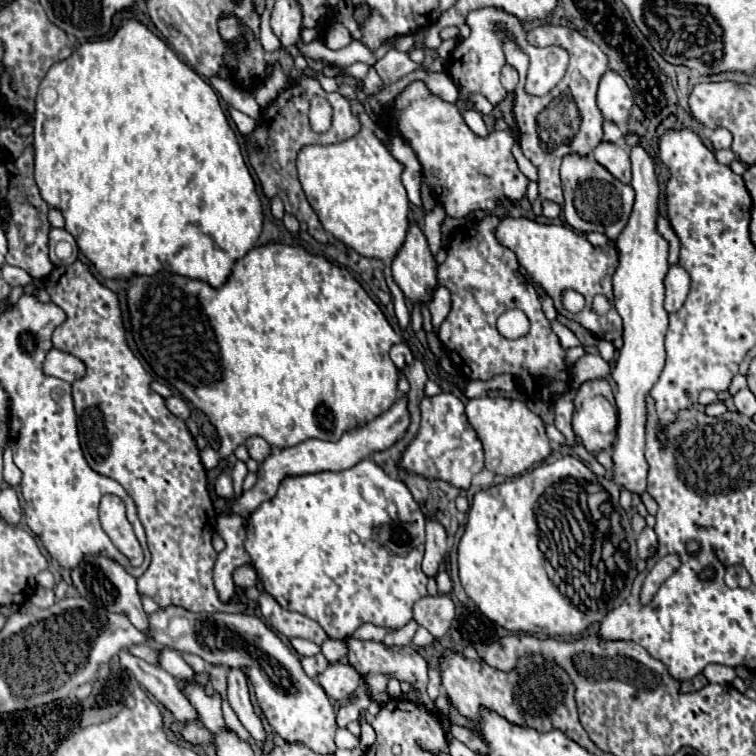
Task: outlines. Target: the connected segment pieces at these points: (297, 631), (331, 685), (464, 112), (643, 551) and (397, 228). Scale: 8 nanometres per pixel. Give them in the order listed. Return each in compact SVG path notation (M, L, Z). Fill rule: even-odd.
M247 588L245 598L257 600L263 618L267 620L267 624L275 632L279 632L287 638L295 638L295 636L305 638L305 640L311 640L315 644L321 644L327 640L327 634L323 632L323 628L315 620L311 620L299 612L283 610L267 592L257 592L255 588Z
M329 664L327 670L323 674L317 676L317 682L323 686L323 690L327 692L329 698L335 700L347 700L355 694L357 686L361 684L363 676L349 664Z
M461 106L461 116L463 116L463 120L467 122L467 126L469 126L469 128L471 128L471 130L473 130L477 136L481 136L481 138L489 136L489 130L487 130L485 122L483 122L481 114L479 114L475 108Z
M645 528L645 530L639 534L637 548L639 548L639 558L643 558L643 560L651 558L651 556L657 552L657 534L655 534L653 528Z
M357 100L349 102L361 122L361 132L331 146L305 146L297 156L299 182L329 234L357 254L383 260L385 266L391 266L409 228L409 200L401 184L405 166L375 136L375 122L363 104Z

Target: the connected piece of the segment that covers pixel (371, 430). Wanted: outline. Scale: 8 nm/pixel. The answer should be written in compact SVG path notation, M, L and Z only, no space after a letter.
M401 394L399 400L379 418L367 422L361 428L355 428L347 432L339 442L323 442L323 440L305 440L293 448L283 448L283 450L273 450L273 454L259 466L257 470L257 484L255 490L251 488L249 492L243 492L241 498L231 498L231 510L241 516L249 516L261 502L271 500L281 484L283 478L287 476L305 476L305 474L317 474L317 472L341 472L349 470L361 460L367 460L373 452L383 452L385 448L391 448L397 440L401 440L409 428L409 410L407 410L407 394Z

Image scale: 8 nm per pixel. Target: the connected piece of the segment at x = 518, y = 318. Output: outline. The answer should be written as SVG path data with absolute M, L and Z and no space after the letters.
M519 309L504 312L497 320L497 329L508 339L515 340L527 334L530 322Z

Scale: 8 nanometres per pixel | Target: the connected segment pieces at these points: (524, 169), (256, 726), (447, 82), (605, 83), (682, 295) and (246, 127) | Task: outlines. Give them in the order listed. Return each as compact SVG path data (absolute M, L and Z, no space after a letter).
M518 143L512 147L512 154L521 172L530 180L537 182L538 172L531 162L525 157Z
M227 668L227 700L237 714L239 722L245 726L245 730L259 742L265 740L265 732L261 726L261 720L253 712L249 692L247 692L247 676L239 668Z
M447 72L429 74L427 80L425 80L425 84L429 86L429 90L431 90L435 96L439 96L439 98L443 98L443 100L447 100L447 102L457 104L457 100L459 100L459 90L457 90L457 86L453 84L453 80L451 80L451 76L449 76Z
M607 70L603 74L597 92L597 106L605 120L617 126L625 126L629 122L633 108L633 92L617 72Z
M677 264L671 266L665 278L665 310L669 314L679 312L689 294L689 274Z
M225 104L225 108L227 108L227 112L229 112L231 120L235 122L237 130L239 130L241 134L249 134L249 132L253 132L253 128L255 128L255 124L257 124L253 118L249 118L249 116L245 116L243 112L235 110L231 104Z

